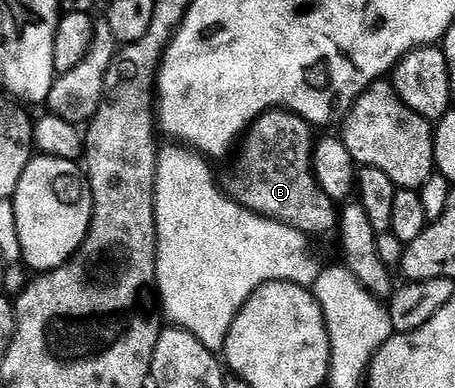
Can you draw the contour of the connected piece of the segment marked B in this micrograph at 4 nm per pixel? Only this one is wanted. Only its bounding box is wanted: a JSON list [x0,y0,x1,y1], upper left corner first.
[242,111,338,238]

